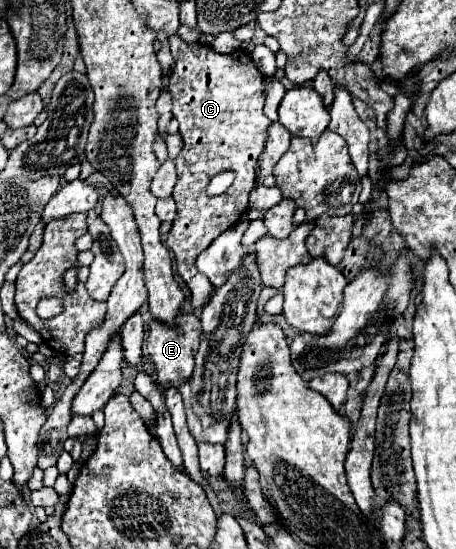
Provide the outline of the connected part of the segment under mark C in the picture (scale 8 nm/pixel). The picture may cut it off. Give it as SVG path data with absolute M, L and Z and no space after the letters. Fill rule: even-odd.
M177 34L169 36L171 42L171 52L175 58L175 66L169 74L169 90L173 96L173 116L179 120L179 134L183 136L183 148L179 156L175 158L177 166L177 184L173 190L173 200L177 202L177 218L173 220L173 228L167 236L167 248L175 254L175 264L179 276L187 282L191 288L191 304L193 308L205 306L205 300L209 300L209 294L213 292L213 284L209 278L205 278L197 268L195 268L195 258L213 238L217 238L221 232L225 232L229 226L239 222L243 212L249 208L249 192L255 186L255 162L265 146L267 138L267 126L269 118L263 114L263 74L255 68L253 60L249 58L247 52L231 52L231 54L219 54L211 46L205 44L185 44ZM223 170L235 170L237 178L229 186L227 192L221 196L207 196L205 186L209 180L223 172Z

